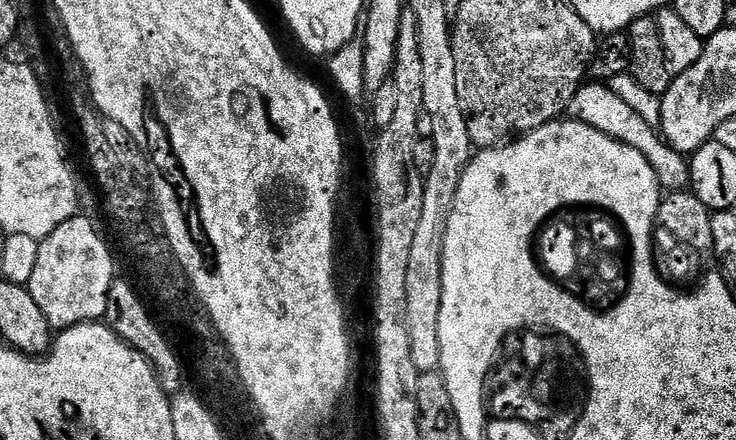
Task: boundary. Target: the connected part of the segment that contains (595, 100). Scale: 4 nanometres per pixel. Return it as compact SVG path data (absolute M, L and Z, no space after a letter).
M600 82L585 83L576 92L574 101L575 115L590 127L597 128L599 132L604 132L607 136L612 136L616 140L624 141L629 149L635 150L643 156L645 161L651 164L653 173L658 177L659 183L661 180L668 187L666 189L687 189L690 184L689 161L683 155L669 150L665 141L658 135L657 129L653 125L652 129L618 93L611 92L608 88L611 87Z

